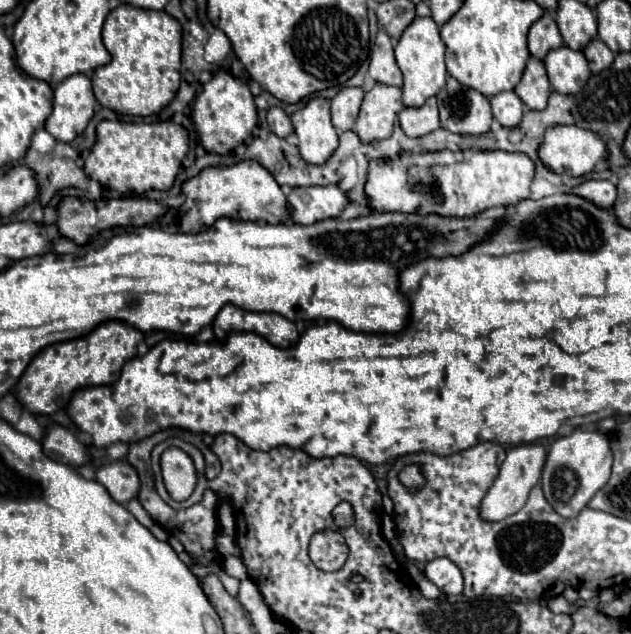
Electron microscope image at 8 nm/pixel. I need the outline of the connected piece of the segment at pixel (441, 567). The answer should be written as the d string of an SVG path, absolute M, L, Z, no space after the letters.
M446 558L432 560L432 562L426 564L424 574L426 574L426 578L430 578L444 594L448 594L448 596L450 596L450 594L452 594L452 596L462 594L464 576L462 576L460 568L458 568L452 560L446 560Z

